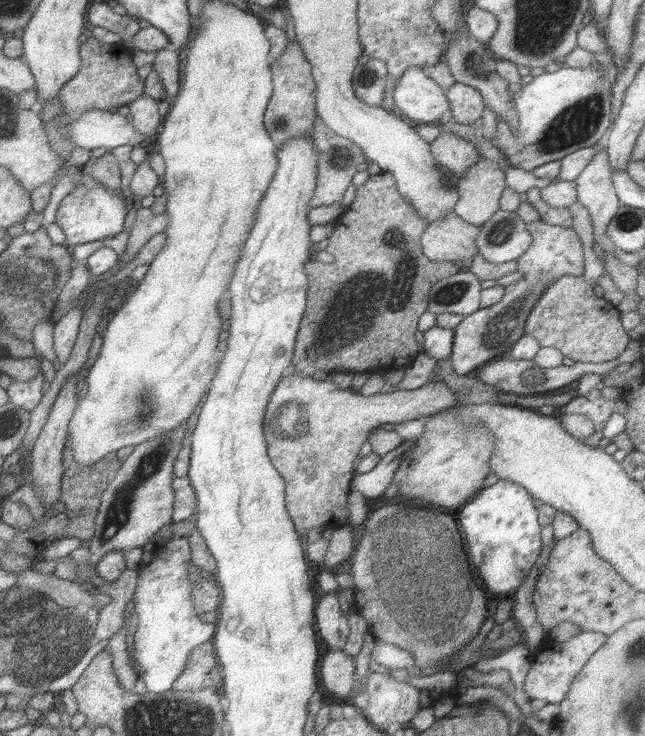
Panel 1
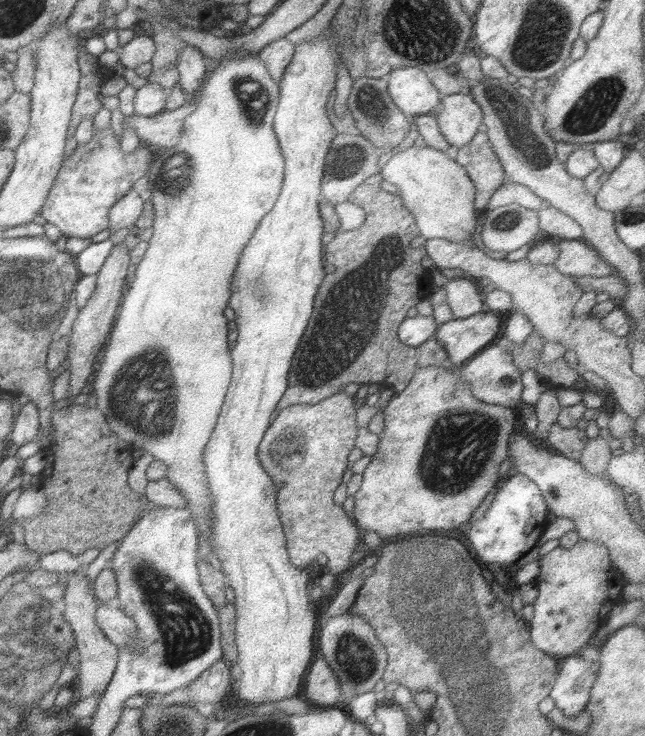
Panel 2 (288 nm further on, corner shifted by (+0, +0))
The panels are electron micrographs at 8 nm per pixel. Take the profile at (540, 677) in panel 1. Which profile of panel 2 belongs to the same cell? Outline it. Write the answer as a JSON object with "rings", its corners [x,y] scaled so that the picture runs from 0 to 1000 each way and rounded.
{"rings":[[[888,889],[870,894],[864,902],[867,913],[851,948],[857,948],[860,962],[870,962],[879,973],[898,970],[913,951],[916,929],[929,913],[929,897],[904,897],[898,889]]]}

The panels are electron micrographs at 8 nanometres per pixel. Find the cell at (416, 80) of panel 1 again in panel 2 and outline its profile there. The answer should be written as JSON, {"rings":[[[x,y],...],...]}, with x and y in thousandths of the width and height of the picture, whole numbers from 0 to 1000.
{"rings":[[[612,92],[600,109],[603,130],[631,158],[674,155],[684,147],[684,125],[653,92]]]}

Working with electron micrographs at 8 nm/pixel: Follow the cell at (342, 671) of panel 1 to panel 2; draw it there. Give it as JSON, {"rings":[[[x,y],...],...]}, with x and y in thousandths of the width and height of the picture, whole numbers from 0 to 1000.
{"rings":[[[491,891],[491,897],[482,899],[479,913],[473,918],[473,938],[470,946],[476,954],[482,954],[488,962],[513,962],[526,959],[529,954],[529,932],[519,918],[519,913],[510,908],[501,891]]]}

